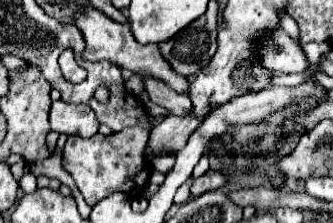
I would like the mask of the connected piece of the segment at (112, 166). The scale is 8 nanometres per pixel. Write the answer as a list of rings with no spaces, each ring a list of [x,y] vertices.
[[[130,127],[112,135],[96,133],[94,137],[88,137],[88,139],[78,137],[78,135],[68,137],[66,147],[62,151],[62,167],[74,177],[88,205],[96,205],[100,199],[104,199],[106,195],[114,191],[122,191],[134,197],[134,189],[136,189],[136,195],[142,195],[142,189],[150,173],[146,169],[144,155],[142,155],[144,145],[148,141],[148,133],[150,129]]]

